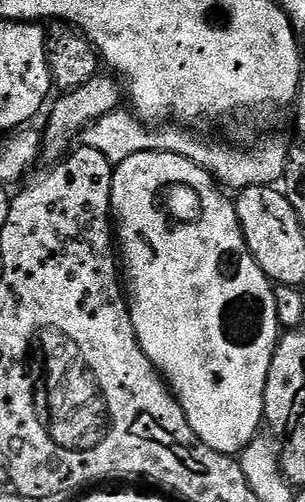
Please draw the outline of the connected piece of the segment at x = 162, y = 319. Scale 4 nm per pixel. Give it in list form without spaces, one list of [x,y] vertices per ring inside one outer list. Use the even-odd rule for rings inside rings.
[[[164,150],[137,152],[137,156],[129,156],[129,160],[118,163],[111,176],[113,226],[117,231],[117,246],[121,251],[121,270],[125,275],[125,297],[131,307],[131,319],[133,328],[137,332],[137,340],[145,356],[149,356],[149,360],[159,371],[160,378],[167,383],[171,393],[178,400],[180,408],[189,420],[189,428],[193,428],[193,432],[197,432],[199,439],[209,448],[222,454],[238,456],[257,437],[264,425],[265,384],[275,355],[275,347],[279,345],[281,327],[275,303],[275,286],[271,279],[265,276],[265,272],[261,272],[257,260],[249,252],[245,244],[245,236],[241,232],[241,224],[237,220],[235,203],[226,196],[228,197],[217,185],[215,179],[210,174],[206,174],[198,164],[191,162],[185,156],[177,156]]]

